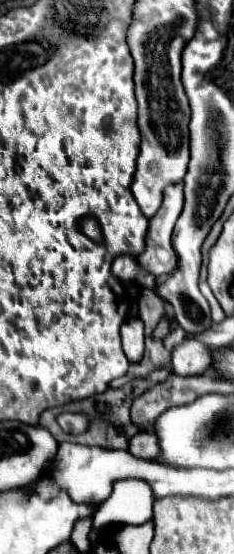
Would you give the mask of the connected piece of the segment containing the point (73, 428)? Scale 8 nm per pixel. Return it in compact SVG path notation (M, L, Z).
M62 413L62 415L58 415L58 425L62 427L64 433L80 435L88 429L88 417L80 415L80 413Z

